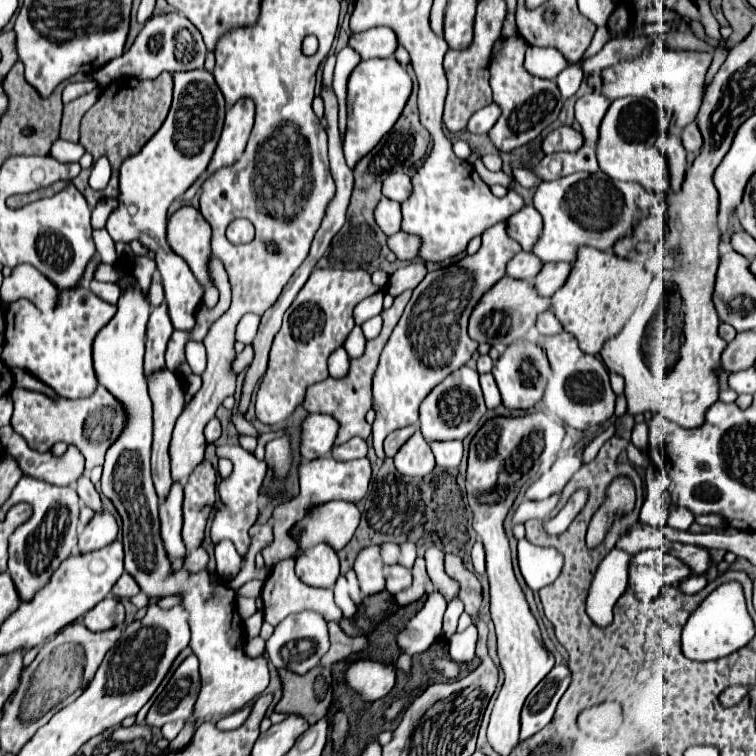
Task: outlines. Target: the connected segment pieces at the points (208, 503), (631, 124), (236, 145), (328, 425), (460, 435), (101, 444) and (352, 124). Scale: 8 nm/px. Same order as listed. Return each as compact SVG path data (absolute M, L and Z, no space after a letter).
M201 462L199 468L189 476L185 484L185 500L183 500L183 542L187 550L195 550L201 546L205 536L207 518L213 510L217 496L217 472L209 462Z
M629 96L629 98L617 98L615 102L611 102L607 116L603 118L601 136L597 144L599 168L609 178L637 182L645 190L651 190L655 194L667 192L671 188L667 158L655 146L659 118L661 118L661 112L659 108L655 108L655 104L651 104L651 100Z
M239 100L235 106L231 106L225 114L225 126L219 138L219 144L215 148L215 154L203 172L203 176L183 194L183 198L193 198L195 192L201 188L201 184L213 176L217 170L233 164L245 150L251 124L255 120L255 108L251 108L251 100Z
M309 414L301 422L299 452L301 452L303 460L315 460L315 458L325 456L333 448L337 430L339 430L339 426L335 424L335 420L331 420L331 416Z
M463 366L455 372L451 372L421 402L421 410L419 410L421 434L425 436L427 442L431 442L431 440L463 440L467 434L479 430L485 410L487 408L485 408L485 400L483 400L481 386L479 386L479 374L477 374L477 370Z
M11 388L9 396L13 398L15 410L11 418L11 426L17 434L25 438L31 450L47 452L55 442L63 440L79 448L85 458L85 472L103 464L103 456L107 446L115 442L115 436L123 430L125 412L119 402L105 390L97 388L89 398L67 400L67 398L49 398L43 392L27 390L27 388Z
M395 58L361 60L347 80L347 130L345 130L345 160L355 168L355 160L365 156L395 124L403 104L411 94L411 78Z

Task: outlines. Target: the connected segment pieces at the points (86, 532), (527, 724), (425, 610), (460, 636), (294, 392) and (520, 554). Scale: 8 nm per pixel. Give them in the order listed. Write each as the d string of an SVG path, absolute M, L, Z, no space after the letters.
M107 508L95 512L91 522L79 534L79 552L91 552L95 548L111 544L111 540L117 538L117 530L119 526L115 522L115 516Z
M565 663L556 664L553 670L537 684L527 696L521 710L521 738L527 740L543 726L547 726L555 714L557 702L571 683L571 672Z
M433 590L423 608L405 624L405 628L395 636L397 646L411 654L425 652L439 636L441 636L441 622L445 612L445 598Z
M471 624L463 632L455 632L449 638L449 654L455 662L469 662L475 658L475 644L477 644L477 628Z
M313 270L305 286L299 290L291 308L283 316L281 330L273 338L269 352L269 366L257 390L257 418L263 424L281 424L293 414L303 400L309 384L329 376L327 358L349 336L353 322L353 308L383 288L373 286L365 270Z
M525 538L517 544L517 560L519 570L533 592L549 586L559 576L564 564L564 558L558 550L533 546Z

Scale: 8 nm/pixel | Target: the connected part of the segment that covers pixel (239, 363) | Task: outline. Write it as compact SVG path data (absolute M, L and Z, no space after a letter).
M245 346L243 352L235 354L235 360L233 360L233 364L231 364L231 370L233 370L235 374L239 374L239 372L243 372L243 370L251 364L251 360L253 360L253 348L251 348L251 346Z

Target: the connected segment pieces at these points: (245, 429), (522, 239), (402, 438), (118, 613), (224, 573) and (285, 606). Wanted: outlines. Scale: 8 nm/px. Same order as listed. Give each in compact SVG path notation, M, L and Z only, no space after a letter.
M232 414L231 422L238 431L238 433L257 438L257 434L255 434L255 429L250 428L251 423L248 422L243 416L238 414Z
M523 206L519 212L511 214L507 220L507 234L517 240L523 250L531 250L531 244L539 238L539 228L541 228L541 216L535 212L535 208Z
M407 426L407 428L393 430L393 432L391 432L391 434L385 438L385 442L383 442L385 456L393 458L393 456L395 456L395 452L397 452L397 448L399 448L399 446L403 446L403 444L409 440L411 432L415 432L415 426Z
M113 596L101 600L95 608L91 608L91 612L87 612L87 616L83 616L83 624L93 632L121 626L123 620L125 620L123 604Z
M223 540L215 546L215 560L217 560L217 574L221 580L233 580L243 564L231 540Z
M285 558L285 560L279 560L271 574L267 576L265 584L263 584L263 590L261 590L261 600L263 600L263 614L265 614L265 620L273 626L277 626L283 618L287 618L289 614L297 614L297 612L303 612L303 610L313 610L321 616L325 616L327 620L335 620L339 622L341 620L341 608L333 602L333 590L331 588L313 588L313 586L307 586L305 582L301 582L293 570L295 566L295 560L293 558Z

